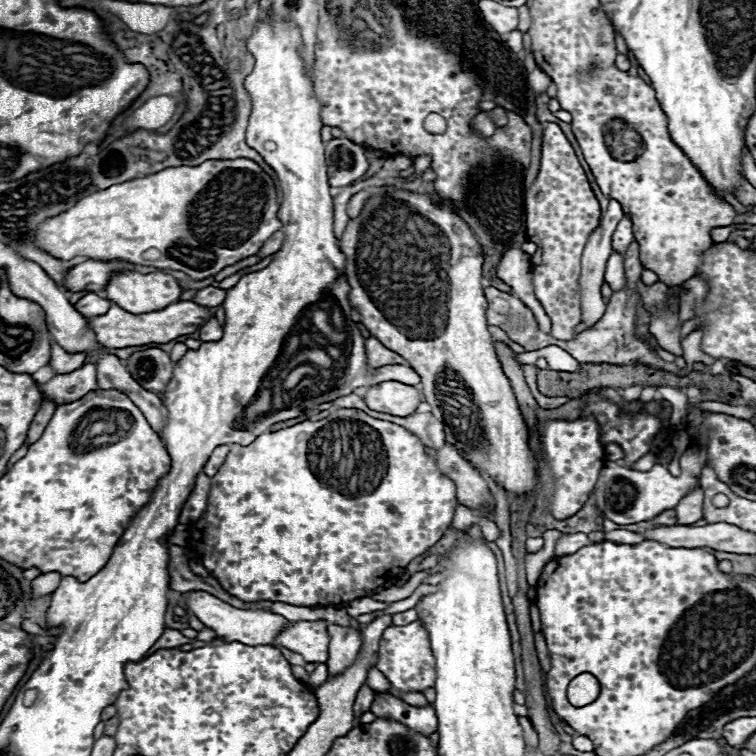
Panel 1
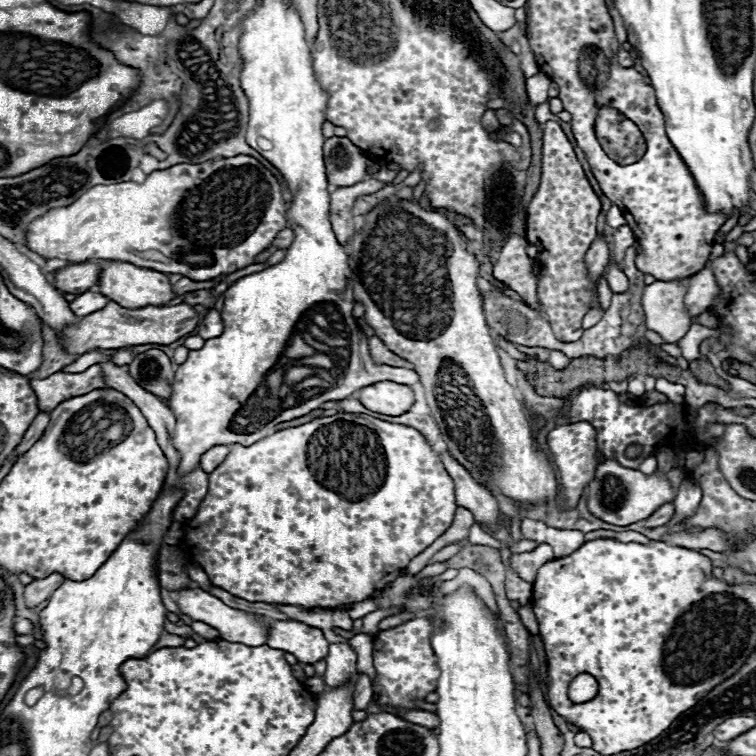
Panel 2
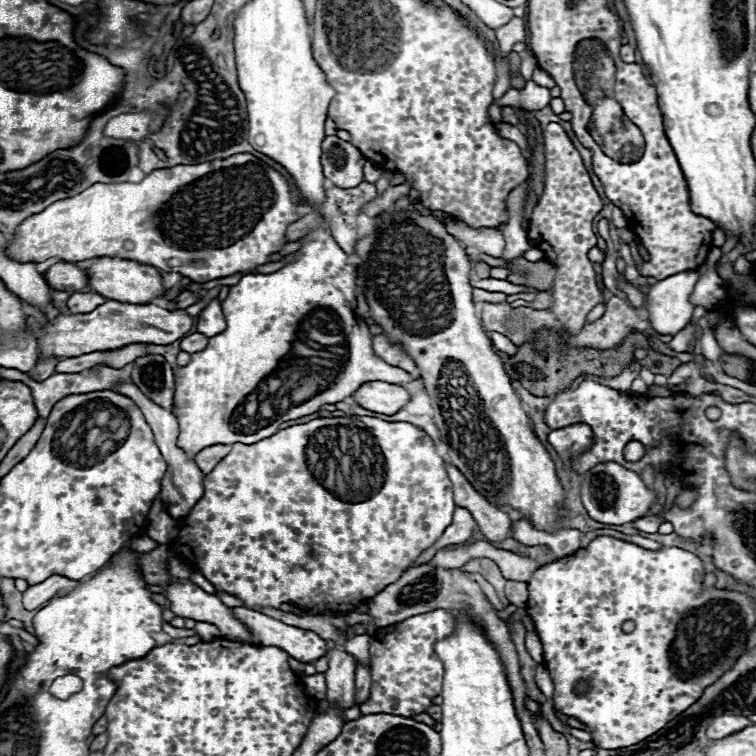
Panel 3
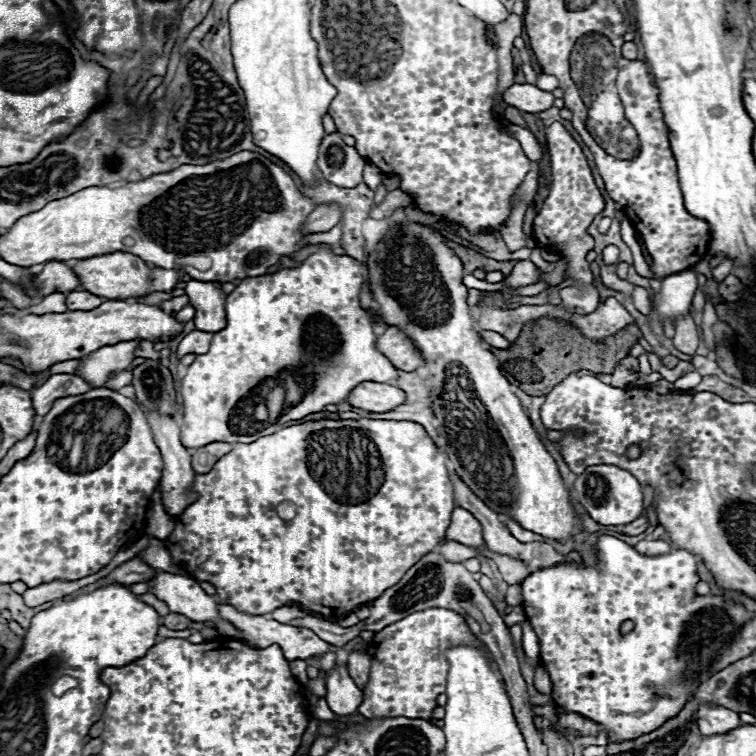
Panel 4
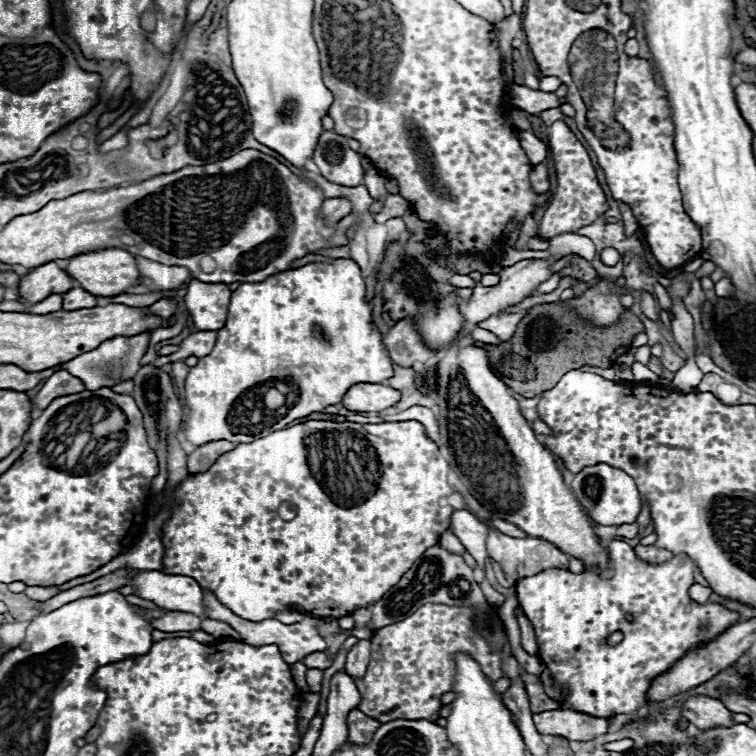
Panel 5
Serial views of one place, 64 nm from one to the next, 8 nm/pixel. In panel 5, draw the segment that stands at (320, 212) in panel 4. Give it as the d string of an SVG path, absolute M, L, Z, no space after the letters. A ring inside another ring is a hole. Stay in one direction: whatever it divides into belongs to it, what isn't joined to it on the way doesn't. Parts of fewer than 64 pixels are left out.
M328 198L322 206L322 214L328 218L328 222L338 222L346 214L352 212L352 202L348 198Z

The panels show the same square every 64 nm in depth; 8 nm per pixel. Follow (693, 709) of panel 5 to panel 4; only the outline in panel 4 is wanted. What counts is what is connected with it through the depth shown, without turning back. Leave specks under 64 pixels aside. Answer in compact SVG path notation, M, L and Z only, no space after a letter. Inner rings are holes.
M700 704L692 716L700 716L698 730L704 736L712 736L712 732L728 732L728 728L736 728L736 724L742 724L738 712L732 712L718 704Z

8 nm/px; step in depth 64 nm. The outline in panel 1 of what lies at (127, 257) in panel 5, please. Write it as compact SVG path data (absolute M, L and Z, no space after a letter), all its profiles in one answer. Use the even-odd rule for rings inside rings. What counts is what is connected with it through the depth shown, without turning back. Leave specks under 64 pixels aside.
M118 270L110 276L104 288L104 296L110 302L120 304L120 308L128 308L128 312L152 312L152 308L164 308L164 304L174 304L176 300L180 300L180 294L182 288L178 286L178 282L164 272L142 274L138 270Z

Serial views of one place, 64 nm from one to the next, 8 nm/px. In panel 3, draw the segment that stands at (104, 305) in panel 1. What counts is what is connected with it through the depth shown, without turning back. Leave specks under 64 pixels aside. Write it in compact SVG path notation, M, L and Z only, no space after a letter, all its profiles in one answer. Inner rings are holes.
M76 292L68 298L68 310L70 312L92 312L92 308L98 308L104 304L104 296L94 292Z

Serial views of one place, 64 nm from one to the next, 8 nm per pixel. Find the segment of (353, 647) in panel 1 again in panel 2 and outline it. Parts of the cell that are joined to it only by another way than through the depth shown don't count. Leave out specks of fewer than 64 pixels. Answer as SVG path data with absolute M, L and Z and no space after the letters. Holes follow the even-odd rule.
M330 644L330 652L326 656L326 686L338 688L350 682L356 676L356 654L348 644Z

